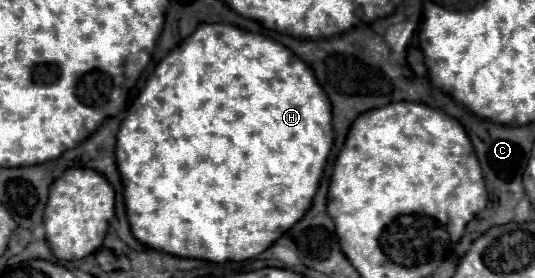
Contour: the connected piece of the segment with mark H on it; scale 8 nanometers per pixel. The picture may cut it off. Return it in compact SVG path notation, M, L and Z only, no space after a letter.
M201 24L157 64L151 80L131 104L127 118L121 122L117 134L117 168L125 182L125 206L131 232L139 242L181 258L199 258L209 262L241 262L253 258L279 238L279 228L289 230L309 210L331 146L331 104L303 62L299 62L279 42L265 38L263 34L245 32L231 24Z

